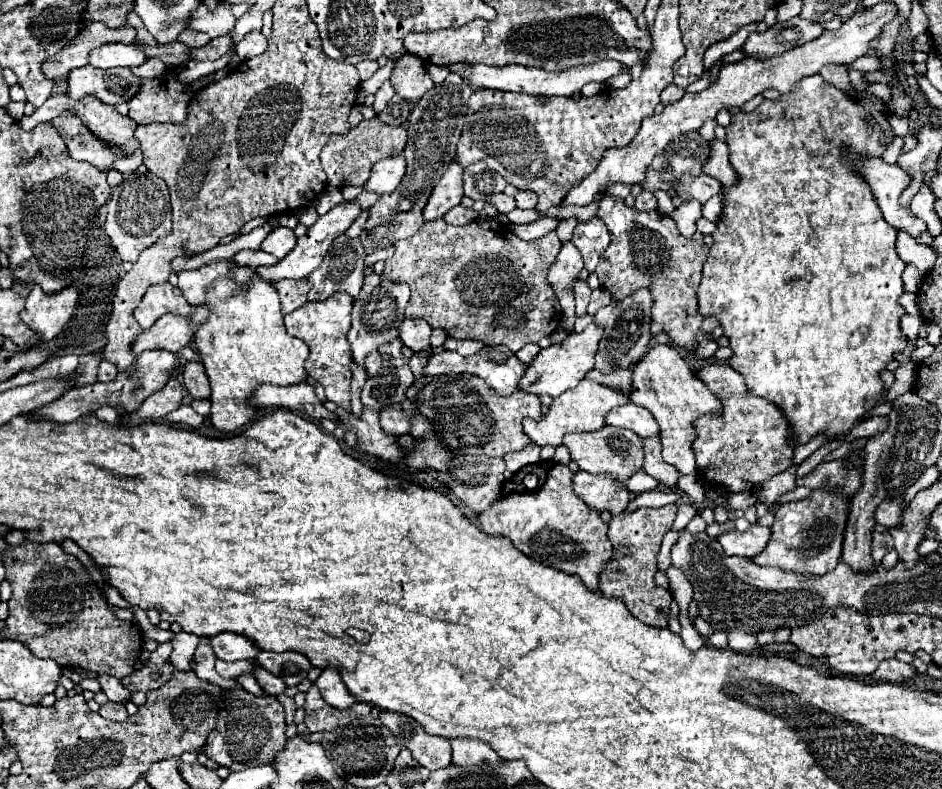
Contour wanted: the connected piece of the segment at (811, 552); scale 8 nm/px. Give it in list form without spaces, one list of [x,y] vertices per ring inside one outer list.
[[[817,488],[809,498],[781,504],[775,510],[771,540],[761,554],[751,558],[759,566],[779,566],[801,574],[823,574],[839,564],[843,548],[843,532],[849,516],[851,498],[827,488]]]

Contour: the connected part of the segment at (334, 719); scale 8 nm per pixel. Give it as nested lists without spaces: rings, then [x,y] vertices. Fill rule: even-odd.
[[[313,684],[305,698],[305,724],[309,732],[321,732],[321,730],[335,730],[343,724],[347,724],[353,718],[367,716],[371,712],[371,706],[365,702],[357,702],[347,710],[337,710],[323,702],[317,686]]]

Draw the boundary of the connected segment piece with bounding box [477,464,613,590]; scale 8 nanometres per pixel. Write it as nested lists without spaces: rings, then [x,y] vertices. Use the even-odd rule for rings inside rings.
[[[551,464],[545,482],[531,492],[509,494],[479,516],[481,530],[487,534],[507,536],[517,550],[535,562],[553,566],[567,574],[579,576],[589,590],[597,590],[599,572],[611,558],[611,542],[607,538],[609,524],[601,520],[601,514],[585,504],[573,492],[573,472],[569,466]]]

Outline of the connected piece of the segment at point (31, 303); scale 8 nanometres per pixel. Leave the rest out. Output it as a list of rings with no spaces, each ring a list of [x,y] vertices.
[[[75,284],[51,294],[35,286],[27,296],[27,304],[25,310],[21,312],[21,318],[29,328],[41,334],[43,342],[49,342],[71,320],[73,310],[77,306],[77,296],[79,292]]]

